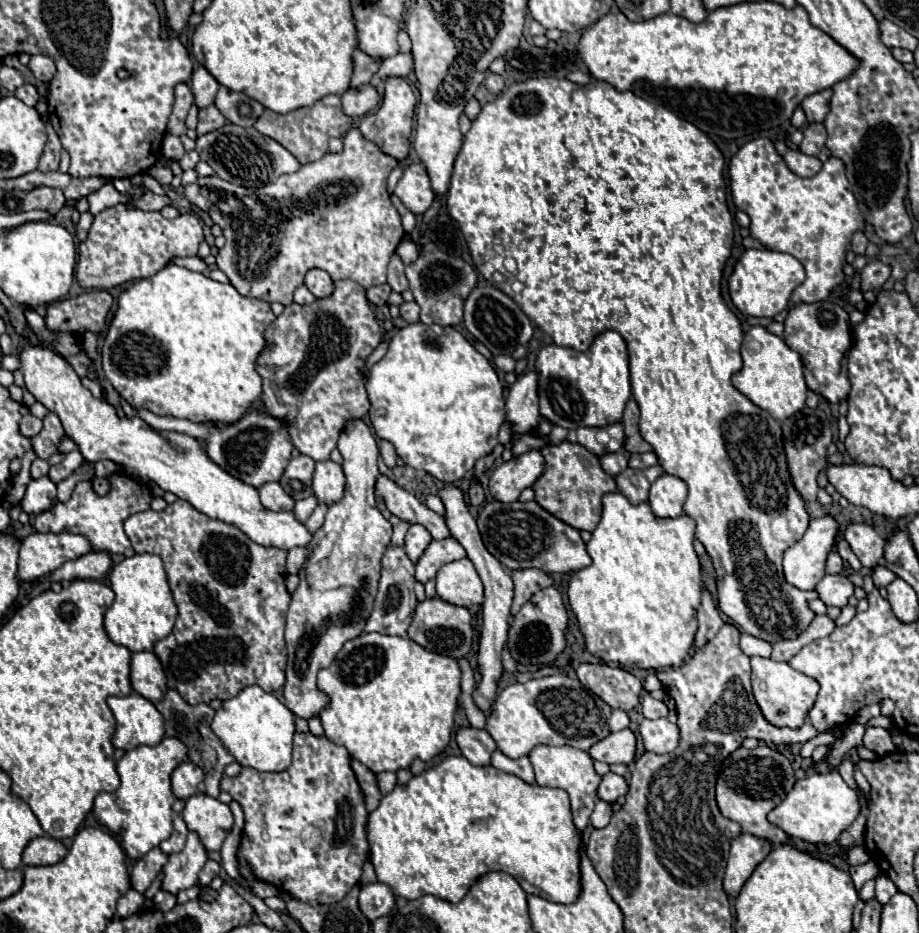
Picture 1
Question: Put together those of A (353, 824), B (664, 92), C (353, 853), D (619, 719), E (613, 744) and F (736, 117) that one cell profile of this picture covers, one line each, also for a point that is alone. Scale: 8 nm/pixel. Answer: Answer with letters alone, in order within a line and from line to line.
A C
B F
D
E

